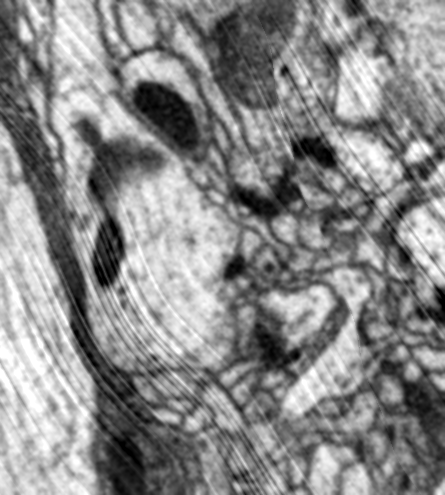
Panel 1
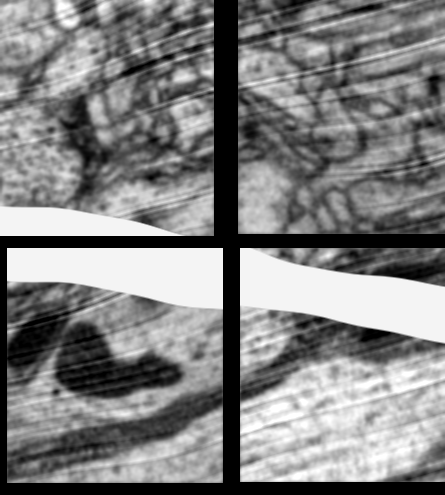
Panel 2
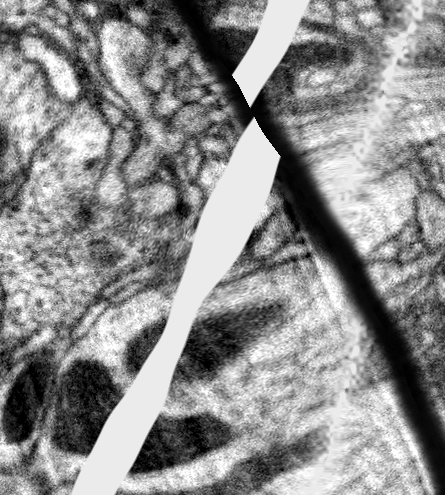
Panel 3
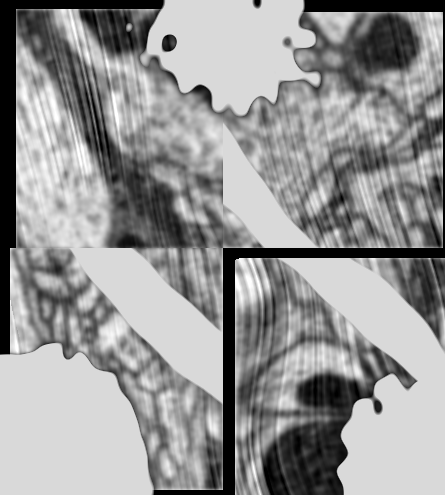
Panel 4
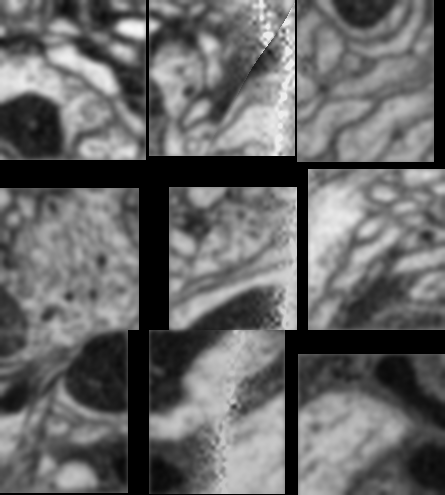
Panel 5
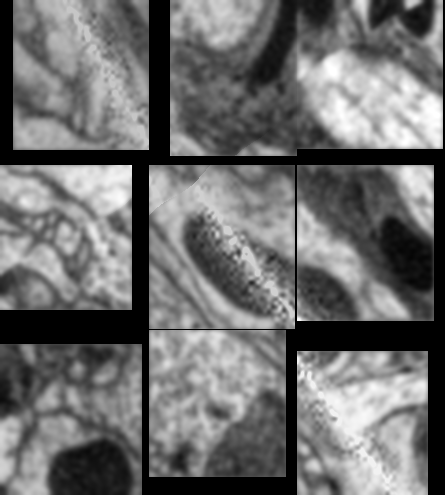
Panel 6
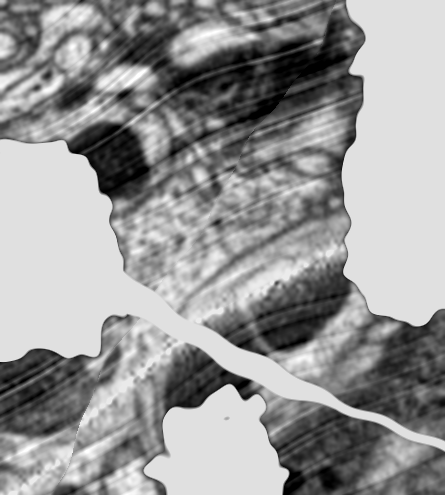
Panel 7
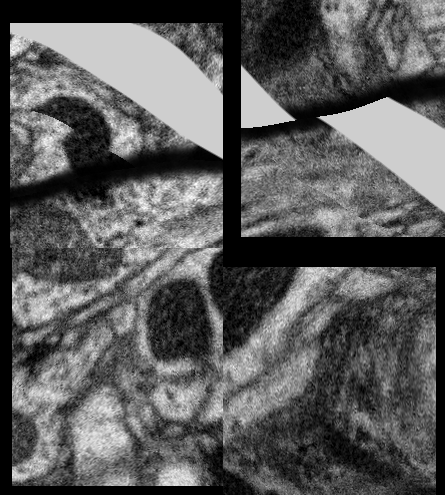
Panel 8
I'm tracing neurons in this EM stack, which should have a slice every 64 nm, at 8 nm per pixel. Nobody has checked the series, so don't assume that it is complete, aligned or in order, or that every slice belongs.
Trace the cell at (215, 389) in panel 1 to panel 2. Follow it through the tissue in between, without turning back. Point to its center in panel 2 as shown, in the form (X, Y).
(386, 141)

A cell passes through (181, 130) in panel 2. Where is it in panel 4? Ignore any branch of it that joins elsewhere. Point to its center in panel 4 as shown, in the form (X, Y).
(333, 240)

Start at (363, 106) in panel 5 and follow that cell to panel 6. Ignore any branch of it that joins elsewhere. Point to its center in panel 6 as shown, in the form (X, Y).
(27, 195)

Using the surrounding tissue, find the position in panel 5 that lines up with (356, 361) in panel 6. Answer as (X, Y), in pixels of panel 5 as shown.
(67, 409)

